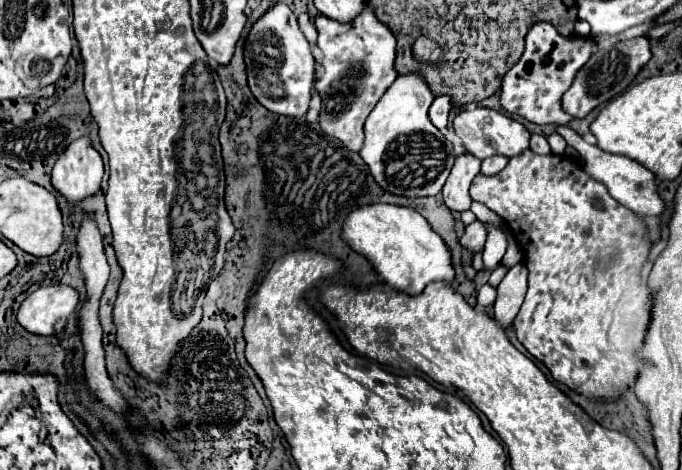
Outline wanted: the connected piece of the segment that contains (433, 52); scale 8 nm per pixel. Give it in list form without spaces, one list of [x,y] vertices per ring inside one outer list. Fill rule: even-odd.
[[[420,37],[412,49],[414,49],[414,55],[422,57],[422,59],[438,59],[440,57],[440,47],[426,37]]]

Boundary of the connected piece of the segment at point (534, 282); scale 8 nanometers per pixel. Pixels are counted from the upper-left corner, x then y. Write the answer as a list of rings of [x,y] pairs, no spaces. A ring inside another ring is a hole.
[[[526,149],[526,153],[522,153],[522,157],[512,157],[508,161],[508,165],[496,175],[478,173],[472,181],[470,197],[474,201],[484,203],[492,211],[496,211],[506,221],[508,229],[512,231],[514,239],[520,243],[520,247],[524,251],[524,261],[526,261],[526,267],[528,267],[530,275],[528,275],[528,293],[526,293],[524,305],[522,305],[518,317],[514,319],[518,341],[530,351],[530,355],[540,359],[552,371],[554,379],[566,383],[570,389],[576,389],[576,391],[588,395],[590,399],[616,399],[618,393],[622,389],[626,389],[636,379],[636,375],[640,371],[640,363],[634,357],[634,353],[640,347],[642,337],[644,337],[646,327],[648,327],[648,321],[650,321],[650,293],[648,293],[646,279],[644,279],[644,271],[648,267],[646,261],[650,257],[650,243],[644,239],[644,223],[640,221],[640,217],[634,215],[630,209],[626,209],[624,205],[620,205],[616,199],[612,199],[604,185],[586,177],[582,165],[576,159],[566,157],[566,155],[560,155],[560,157],[558,155],[546,155],[546,157],[542,157],[542,155],[532,153],[530,149]]]

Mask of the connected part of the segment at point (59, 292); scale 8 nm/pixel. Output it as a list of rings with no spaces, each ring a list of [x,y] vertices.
[[[66,285],[40,287],[26,297],[18,311],[18,323],[36,335],[58,335],[68,317],[78,309],[80,293]]]

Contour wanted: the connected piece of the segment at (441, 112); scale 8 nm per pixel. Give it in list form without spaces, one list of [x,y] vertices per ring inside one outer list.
[[[438,95],[430,107],[430,121],[440,129],[444,131],[446,125],[448,125],[448,113],[452,109],[452,99],[446,97],[446,95]]]

